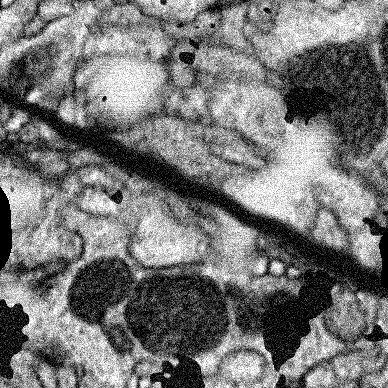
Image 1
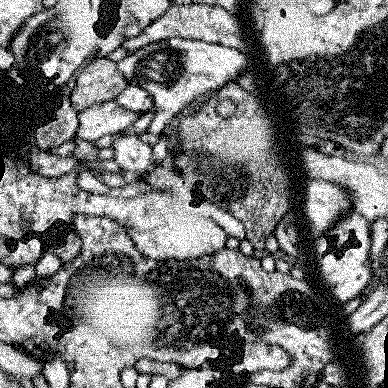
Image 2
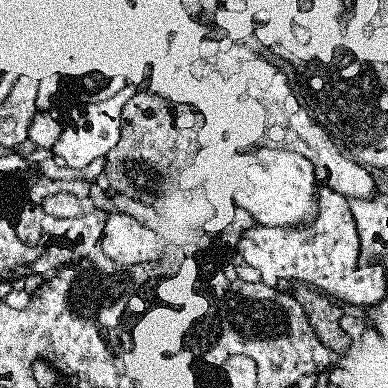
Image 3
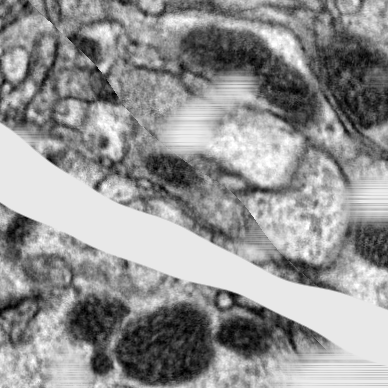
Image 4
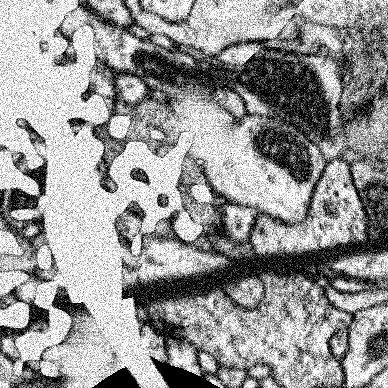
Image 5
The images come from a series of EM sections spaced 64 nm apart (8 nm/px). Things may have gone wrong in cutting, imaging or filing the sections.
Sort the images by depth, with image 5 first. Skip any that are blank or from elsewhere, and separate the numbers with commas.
5, 4, 3, 1, 2

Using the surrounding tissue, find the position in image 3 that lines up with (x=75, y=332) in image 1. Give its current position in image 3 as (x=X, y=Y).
(x=70, y=336)

